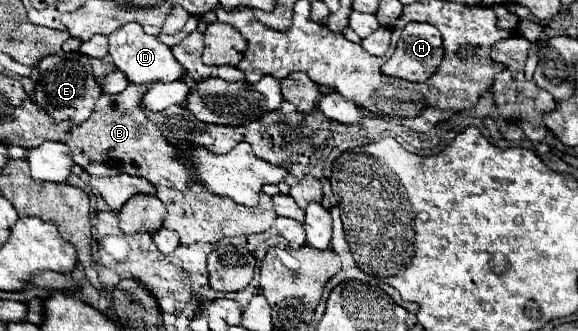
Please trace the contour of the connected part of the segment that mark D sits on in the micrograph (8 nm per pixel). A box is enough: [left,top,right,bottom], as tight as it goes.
[108,22,184,84]

